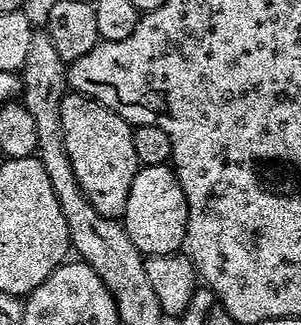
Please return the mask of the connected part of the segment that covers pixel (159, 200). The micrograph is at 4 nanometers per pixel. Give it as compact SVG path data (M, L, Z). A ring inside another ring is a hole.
M158 163L148 167L140 166L133 177L133 185L129 185L129 197L125 201L121 222L123 228L127 230L129 241L133 241L133 245L137 245L137 249L145 257L173 255L184 246L187 238L187 202L178 177L167 163Z

